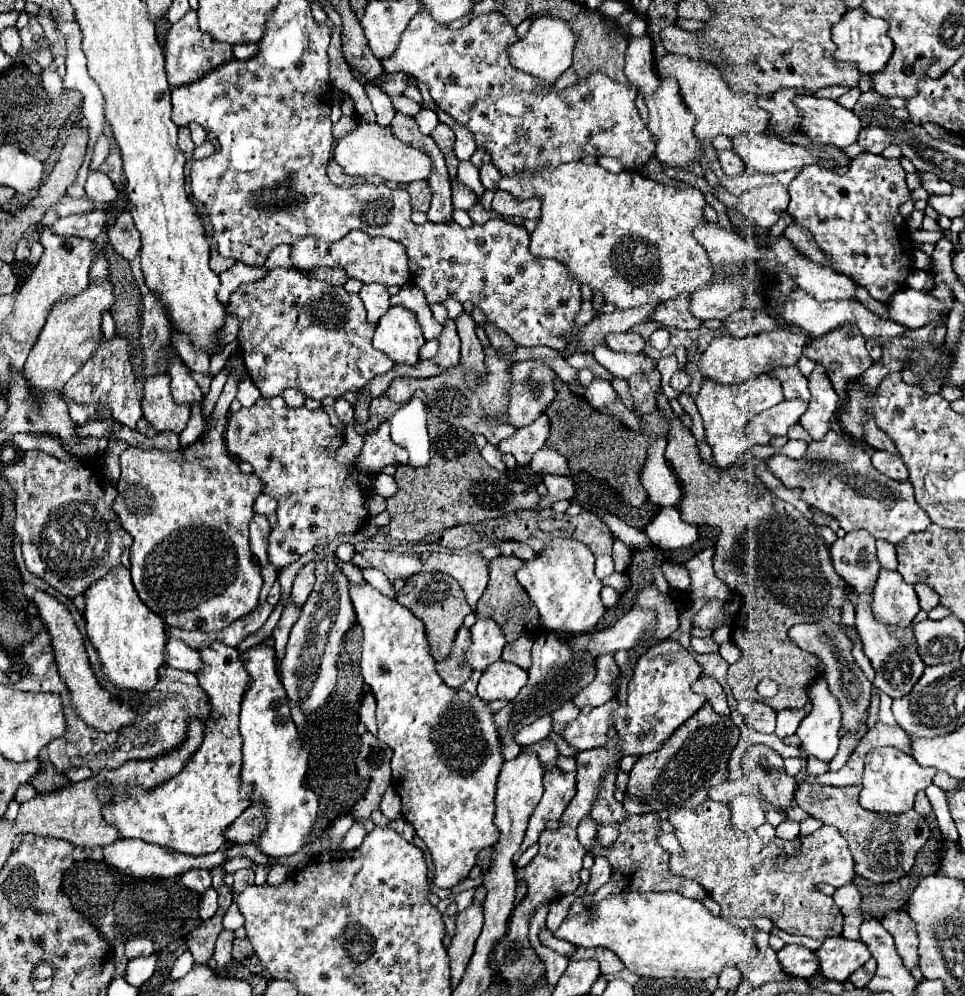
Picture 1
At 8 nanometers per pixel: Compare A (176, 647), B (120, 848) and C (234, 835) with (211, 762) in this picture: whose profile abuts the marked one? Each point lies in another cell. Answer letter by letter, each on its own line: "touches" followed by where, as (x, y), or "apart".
A: touches (202, 662)
B: touches (171, 850)
C: touches (234, 821)

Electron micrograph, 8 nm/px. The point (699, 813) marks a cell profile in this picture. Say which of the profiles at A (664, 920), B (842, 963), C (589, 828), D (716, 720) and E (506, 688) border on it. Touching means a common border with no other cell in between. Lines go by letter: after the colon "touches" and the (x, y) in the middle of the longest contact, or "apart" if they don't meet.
A: touches (736, 920)
B: touches (832, 936)
C: apart
D: touches (690, 808)
E: apart

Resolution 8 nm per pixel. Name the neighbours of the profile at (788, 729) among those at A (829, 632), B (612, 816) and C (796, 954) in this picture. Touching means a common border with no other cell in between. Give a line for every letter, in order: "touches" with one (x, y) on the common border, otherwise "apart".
A: apart
B: apart
C: apart

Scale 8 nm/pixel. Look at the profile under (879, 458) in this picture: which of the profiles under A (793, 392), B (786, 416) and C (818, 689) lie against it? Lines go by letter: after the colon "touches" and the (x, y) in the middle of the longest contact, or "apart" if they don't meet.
A: apart
B: apart
C: apart

